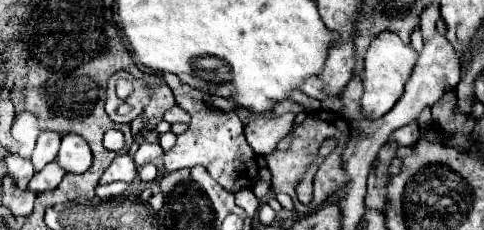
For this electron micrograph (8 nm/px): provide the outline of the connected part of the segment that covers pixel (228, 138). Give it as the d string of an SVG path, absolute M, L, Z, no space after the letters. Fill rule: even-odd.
M162 73L162 77L170 85L176 103L192 115L190 129L178 135L176 145L164 153L166 171L178 171L178 169L202 165L222 187L226 187L232 193L238 191L240 187L250 187L250 183L254 183L258 176L259 165L256 165L254 161L256 155L248 147L248 141L244 137L244 125L236 115L236 103L192 89L186 83L182 83L174 73ZM242 175L246 175L248 181L240 181Z

